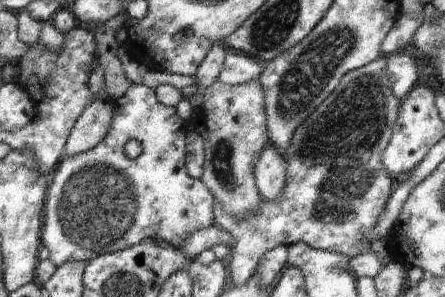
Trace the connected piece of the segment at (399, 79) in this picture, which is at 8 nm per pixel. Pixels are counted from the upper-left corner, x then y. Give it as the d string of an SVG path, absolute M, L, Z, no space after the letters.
M401 52L388 55L386 58L386 74L392 84L394 96L402 100L418 80L418 62L413 56Z

